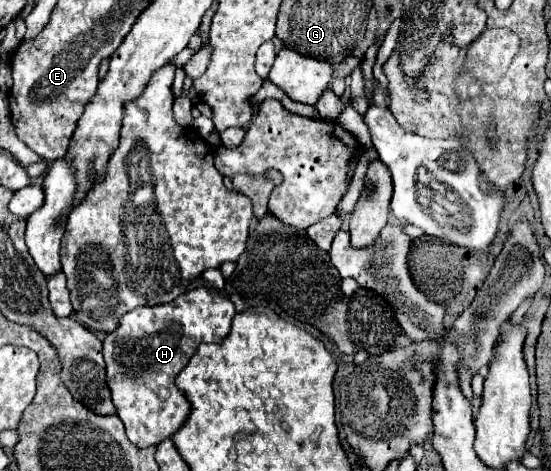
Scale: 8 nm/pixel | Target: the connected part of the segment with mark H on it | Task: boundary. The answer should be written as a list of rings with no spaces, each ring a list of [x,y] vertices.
[[[200,286],[184,292],[170,304],[138,306],[126,312],[116,330],[108,332],[102,342],[106,362],[106,384],[124,422],[128,440],[138,448],[148,448],[170,438],[186,420],[190,404],[176,388],[174,380],[188,364],[198,344],[220,342],[228,332],[236,310],[228,296],[218,290]]]

